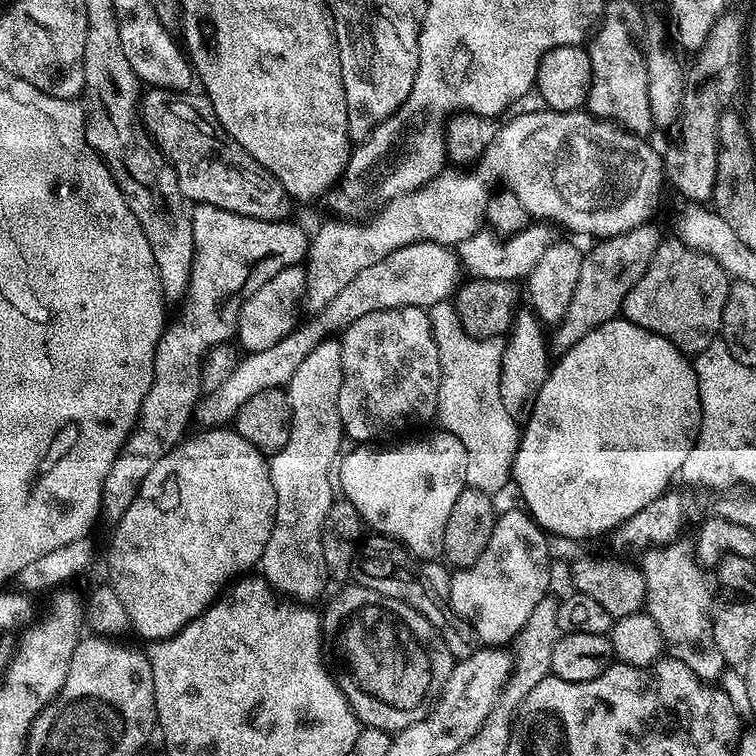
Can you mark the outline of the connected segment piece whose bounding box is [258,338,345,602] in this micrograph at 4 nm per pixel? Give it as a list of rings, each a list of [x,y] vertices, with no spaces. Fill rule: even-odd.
[[[325,338],[302,358],[287,382],[292,415],[290,438],[286,438],[282,450],[274,453],[268,466],[274,482],[276,517],[258,572],[278,592],[302,602],[312,602],[315,596],[322,595],[326,581],[322,522],[326,522],[326,514],[334,503],[334,465],[342,452],[340,440],[345,439],[338,414],[338,390],[342,390],[342,350],[339,339]]]

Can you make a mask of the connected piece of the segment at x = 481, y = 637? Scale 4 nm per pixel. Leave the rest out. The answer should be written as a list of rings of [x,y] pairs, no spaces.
[[[501,511],[496,518],[494,534],[490,534],[490,542],[486,542],[486,550],[482,550],[482,558],[474,562],[474,566],[462,568],[451,573],[450,602],[453,610],[476,632],[476,639],[484,646],[508,646],[515,641],[516,635],[526,626],[530,614],[544,596],[549,595],[548,583],[552,580],[552,572],[548,569],[548,540],[543,527],[537,524],[527,511]]]

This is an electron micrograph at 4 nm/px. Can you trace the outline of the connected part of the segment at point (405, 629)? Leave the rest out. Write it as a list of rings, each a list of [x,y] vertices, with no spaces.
[[[349,583],[347,586],[349,588],[344,588],[341,590],[340,593],[337,594],[336,597],[333,598],[332,601],[328,604],[328,609],[323,609],[322,612],[322,623],[324,626],[324,642],[327,648],[327,651],[330,653],[330,660],[331,663],[334,665],[334,672],[336,677],[336,683],[340,685],[340,689],[343,690],[343,692],[346,694],[346,698],[350,702],[350,706],[354,710],[354,714],[356,715],[357,720],[360,721],[361,725],[370,727],[370,728],[377,728],[378,730],[382,730],[383,732],[389,733],[389,734],[395,734],[403,730],[406,726],[414,726],[414,722],[422,722],[429,714],[432,713],[432,707],[435,706],[436,701],[439,700],[441,692],[444,691],[444,687],[446,686],[446,682],[450,678],[450,674],[452,673],[452,666],[454,663],[454,657],[452,654],[452,651],[448,649],[446,646],[446,642],[440,635],[438,634],[438,630],[436,627],[433,626],[432,623],[429,622],[428,619],[426,619],[422,614],[418,614],[418,610],[414,610],[409,604],[403,604],[401,600],[395,600],[394,598],[390,598],[389,596],[384,596],[382,593],[378,593],[375,590],[375,587],[369,586],[369,588],[363,588],[360,584],[352,584]]]

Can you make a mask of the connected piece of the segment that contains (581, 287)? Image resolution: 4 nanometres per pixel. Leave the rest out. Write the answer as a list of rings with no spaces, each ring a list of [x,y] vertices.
[[[649,222],[636,229],[631,235],[610,236],[599,241],[597,248],[584,252],[582,271],[578,273],[578,286],[574,290],[574,298],[570,300],[568,312],[560,322],[558,331],[550,338],[553,353],[563,354],[578,343],[593,328],[617,319],[621,315],[626,294],[634,290],[638,278],[646,274],[649,258],[656,253],[660,245],[662,233]]]

